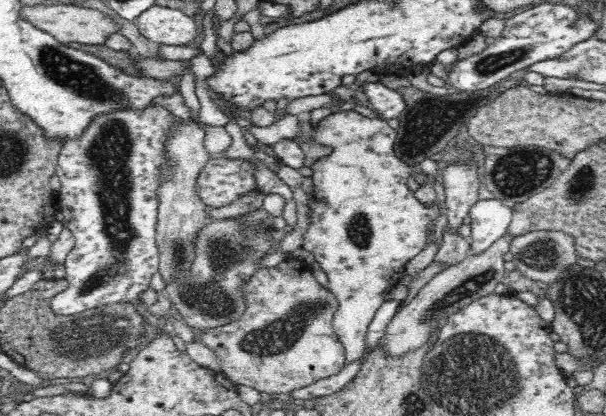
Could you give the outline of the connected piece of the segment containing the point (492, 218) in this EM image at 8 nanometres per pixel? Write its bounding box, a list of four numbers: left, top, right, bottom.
[469,198,512,254]

